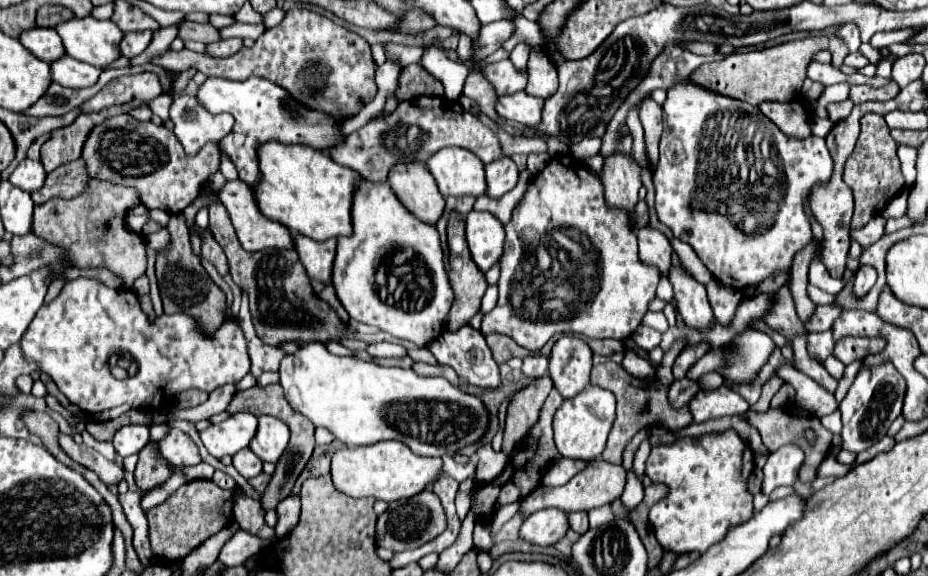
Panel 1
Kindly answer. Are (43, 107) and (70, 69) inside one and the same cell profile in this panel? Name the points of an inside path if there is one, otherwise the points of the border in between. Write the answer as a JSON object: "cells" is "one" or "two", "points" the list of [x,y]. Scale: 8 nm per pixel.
{"cells":"two","points":[[53,82],[60,83],[64,87],[76,89],[91,87],[97,83],[102,70]]}

